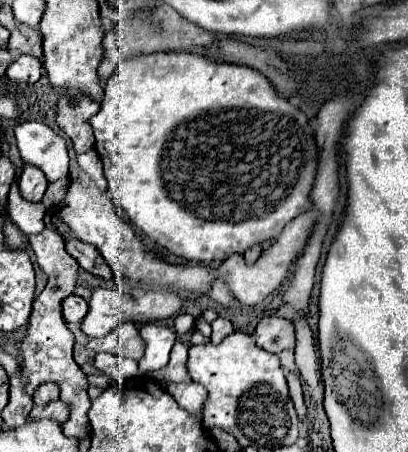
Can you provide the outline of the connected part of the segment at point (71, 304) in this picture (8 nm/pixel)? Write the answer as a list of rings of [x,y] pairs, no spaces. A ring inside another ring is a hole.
[[[67,296],[61,304],[63,308],[63,320],[65,322],[81,322],[87,314],[87,302],[81,298],[81,296]]]

